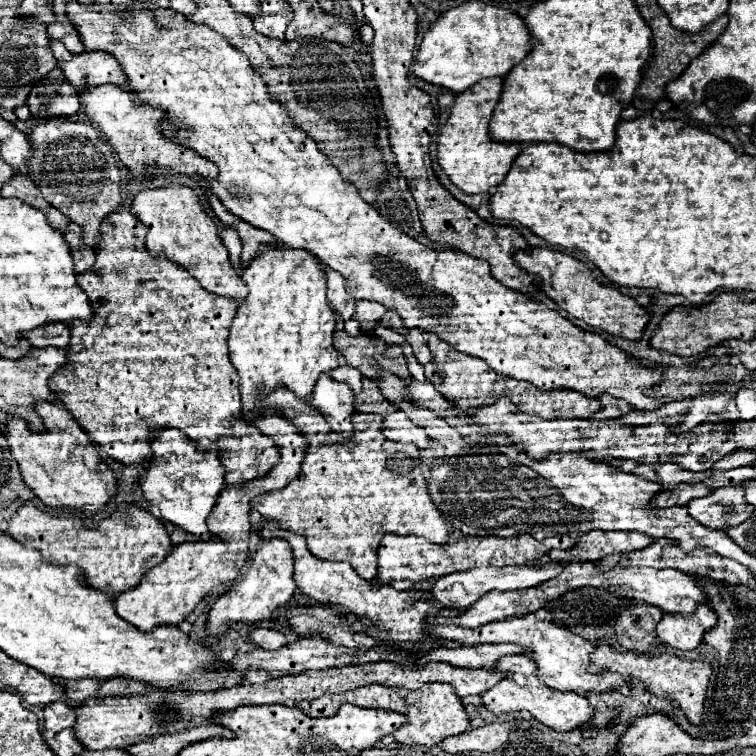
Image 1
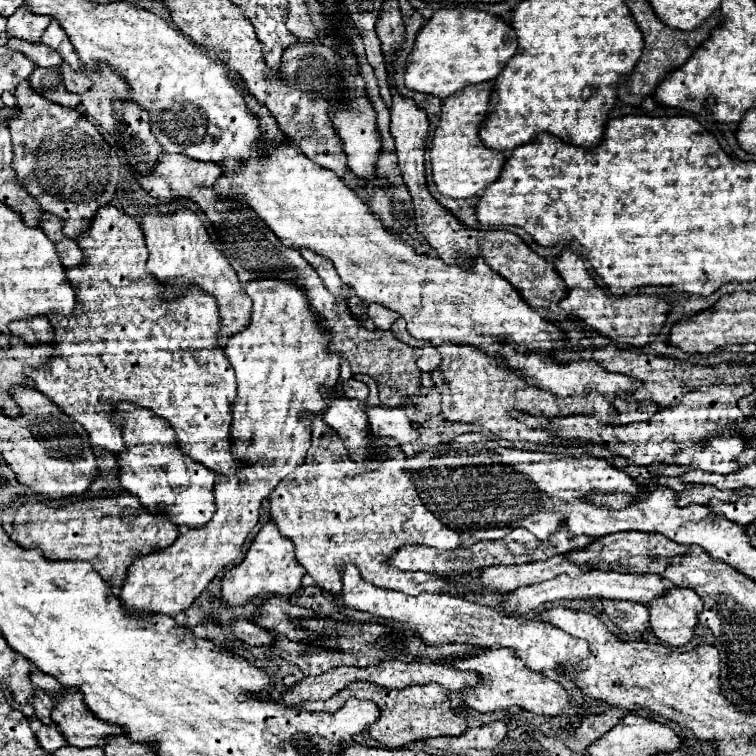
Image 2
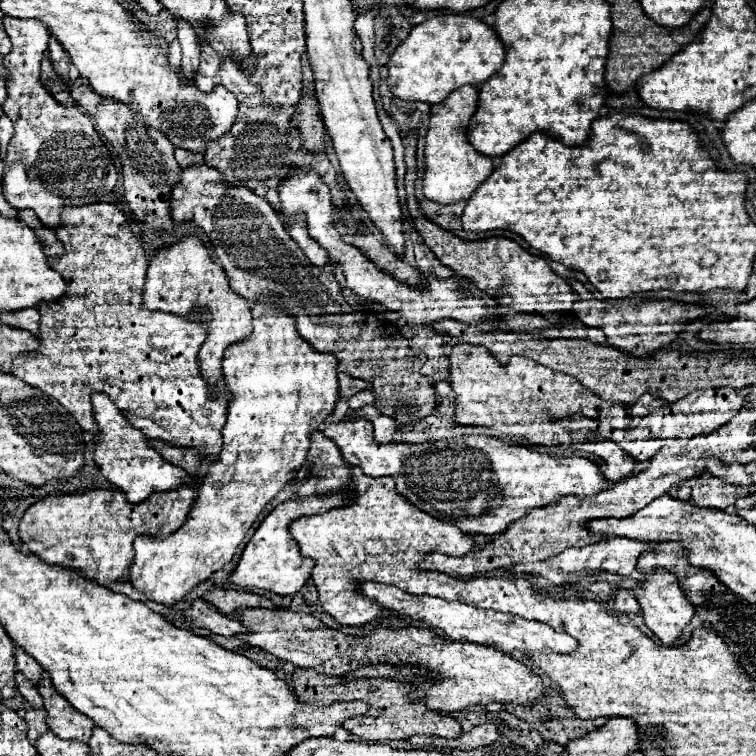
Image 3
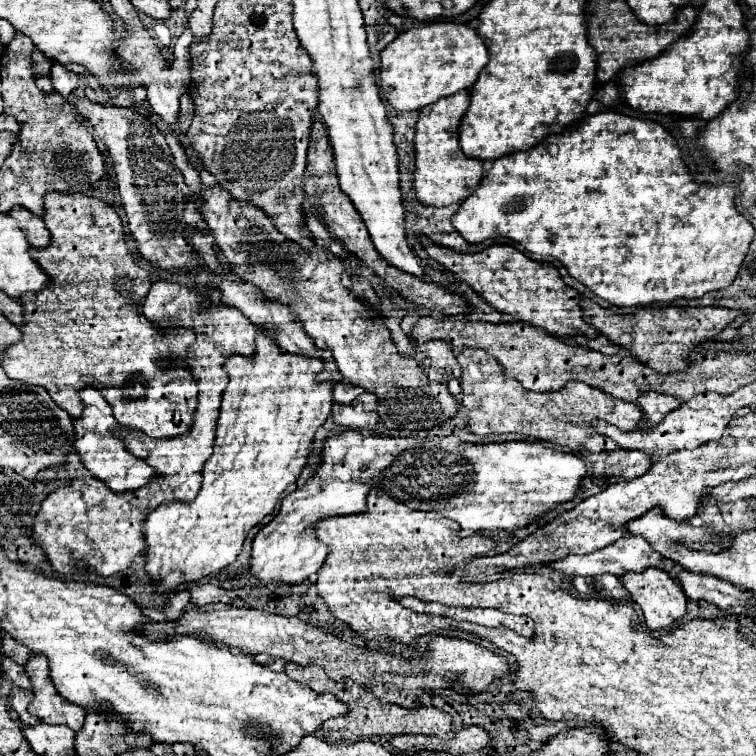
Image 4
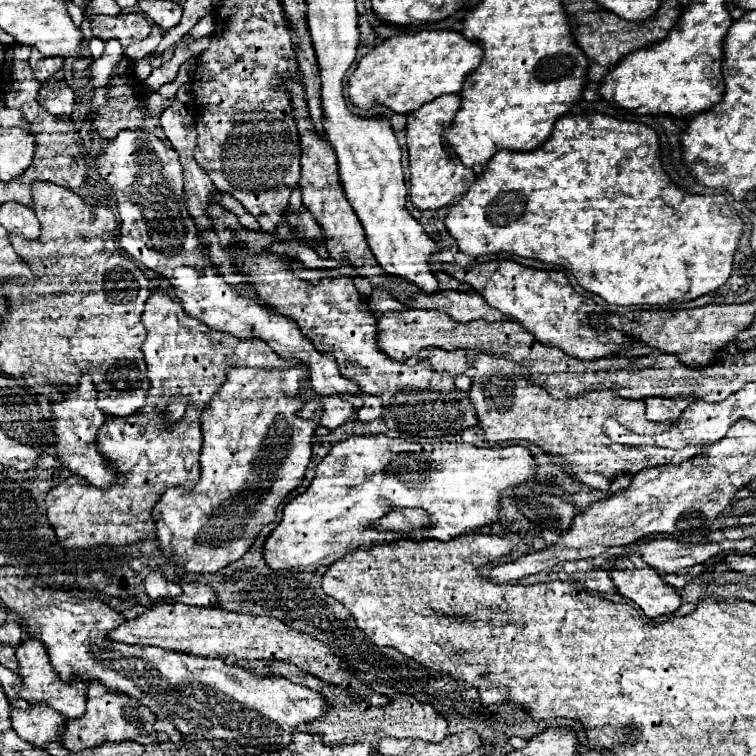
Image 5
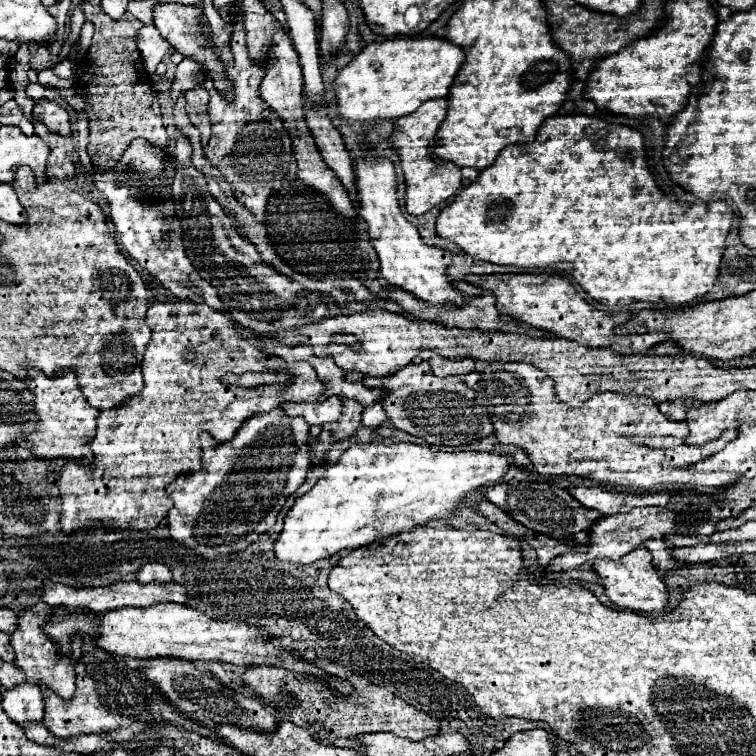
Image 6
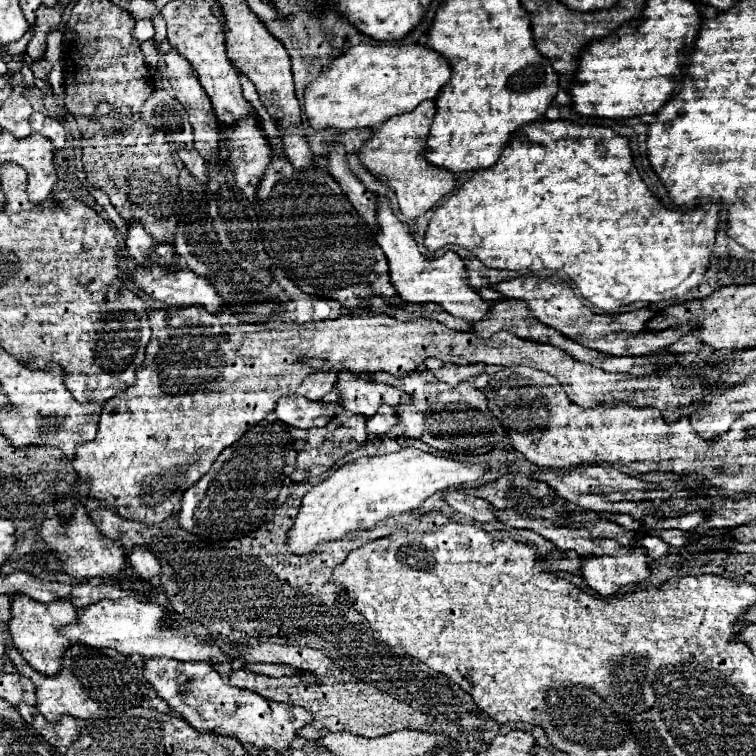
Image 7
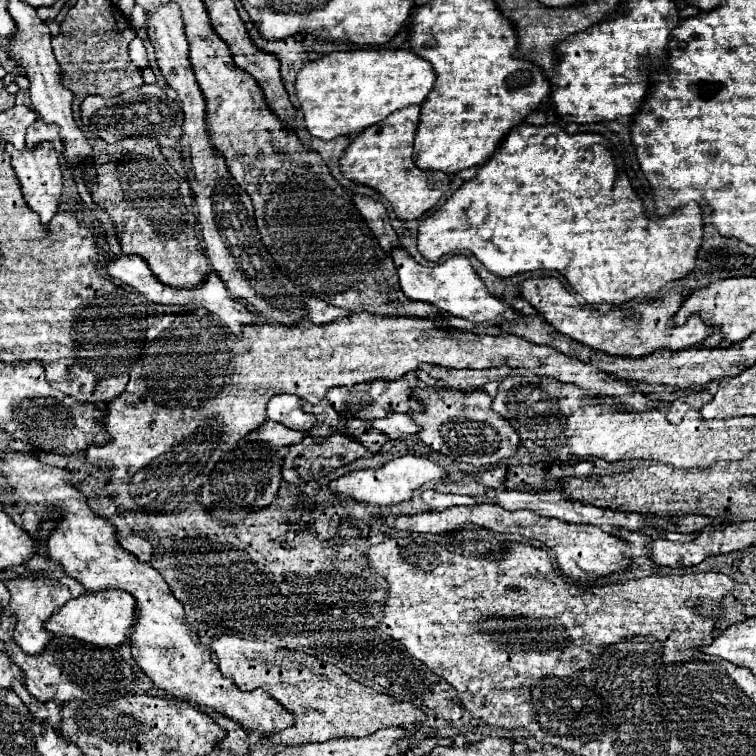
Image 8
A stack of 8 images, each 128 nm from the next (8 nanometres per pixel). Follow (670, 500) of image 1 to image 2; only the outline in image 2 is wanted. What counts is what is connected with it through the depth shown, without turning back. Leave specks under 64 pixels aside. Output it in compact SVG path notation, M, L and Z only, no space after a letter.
M686 484L684 492L678 494L678 504L680 506L686 506L686 504L692 504L692 502L698 502L698 504L708 504L712 498L718 498L718 500L726 500L726 502L734 502L738 496L734 490L718 490L716 486L702 486L702 484Z

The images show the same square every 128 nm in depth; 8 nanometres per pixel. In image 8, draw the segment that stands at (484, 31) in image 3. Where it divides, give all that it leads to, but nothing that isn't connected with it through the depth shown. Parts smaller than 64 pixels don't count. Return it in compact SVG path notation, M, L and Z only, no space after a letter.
M354 50L332 52L308 62L296 74L296 96L306 130L320 140L354 136L382 122L388 114L422 104L432 90L436 74L428 62L408 50Z

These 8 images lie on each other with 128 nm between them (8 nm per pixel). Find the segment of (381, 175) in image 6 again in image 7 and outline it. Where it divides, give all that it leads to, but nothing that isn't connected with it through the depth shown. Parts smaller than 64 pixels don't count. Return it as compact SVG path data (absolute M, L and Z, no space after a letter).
M378 198L378 230L376 230L376 240L384 254L388 256L390 262L390 278L400 294L402 300L406 302L436 302L442 306L448 314L466 318L470 322L482 320L490 306L480 298L480 294L468 284L468 274L464 260L456 252L446 252L442 258L428 260L418 252L418 246L410 234L410 228L402 224L390 210L390 204L384 198Z

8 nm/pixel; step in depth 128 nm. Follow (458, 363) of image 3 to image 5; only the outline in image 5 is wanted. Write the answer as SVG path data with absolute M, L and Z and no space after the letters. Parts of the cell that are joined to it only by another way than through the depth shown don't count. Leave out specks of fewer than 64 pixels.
M476 354L474 368L482 374L474 380L470 388L470 400L476 406L480 428L490 444L500 444L506 440L526 440L538 446L542 452L552 456L562 456L560 464L566 474L591 488L616 493L625 490L632 478L642 471L650 458L656 459L656 465L680 465L688 459L702 453L702 447L687 446L682 450L661 447L630 447L613 443L604 434L604 418L598 414L596 404L588 400L588 392L576 394L566 400L552 398L542 386L526 382L524 388L512 386L514 380L498 378L498 360L490 364L488 354Z

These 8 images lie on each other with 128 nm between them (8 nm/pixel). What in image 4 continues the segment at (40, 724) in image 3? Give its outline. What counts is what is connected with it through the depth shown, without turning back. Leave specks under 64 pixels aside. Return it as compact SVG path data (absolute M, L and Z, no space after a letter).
M14 688L14 690L12 690L10 706L18 712L22 724L36 724L36 722L38 722L38 718L28 712L28 702L30 702L30 700L32 700L32 692L30 692L30 690L20 690L20 688Z

